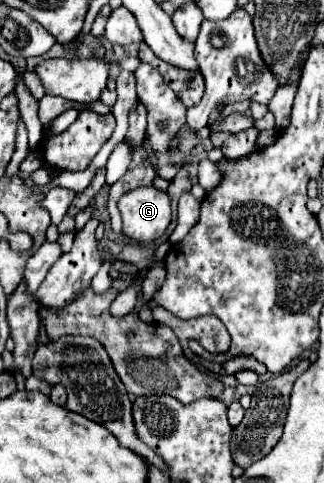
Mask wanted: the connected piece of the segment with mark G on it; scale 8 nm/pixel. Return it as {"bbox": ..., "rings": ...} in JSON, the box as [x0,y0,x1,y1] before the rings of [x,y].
{"bbox":[118,187,172,243],"rings":[[[138,187],[124,193],[118,209],[124,219],[124,235],[138,243],[160,239],[172,219],[170,197],[156,187]]]}

